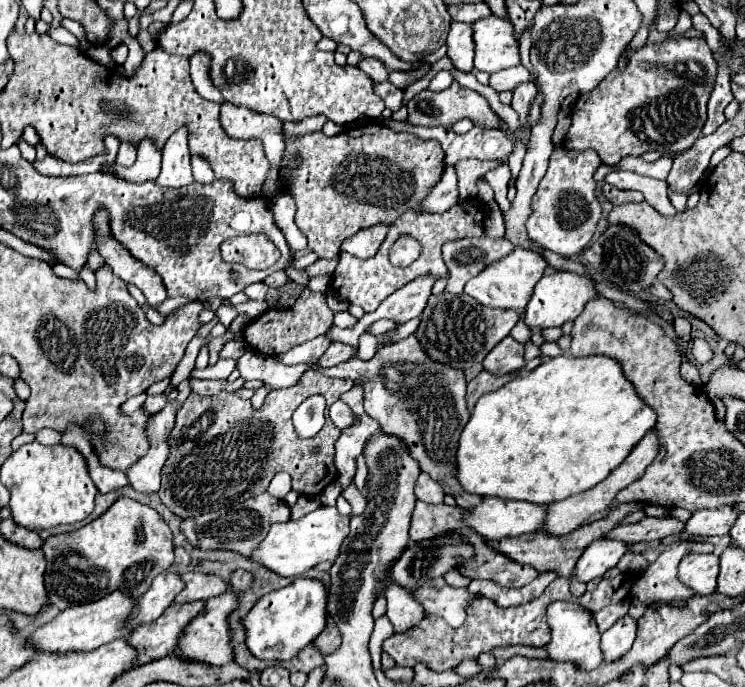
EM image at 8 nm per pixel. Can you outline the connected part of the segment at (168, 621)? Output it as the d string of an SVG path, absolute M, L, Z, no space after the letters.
M202 600L188 604L174 602L158 620L136 628L128 638L128 642L138 648L136 664L140 666L172 654L178 648L180 634L184 634L184 628L204 610L204 604Z

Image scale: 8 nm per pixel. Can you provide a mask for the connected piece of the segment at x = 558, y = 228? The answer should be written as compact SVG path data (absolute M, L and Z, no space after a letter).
M560 146L550 156L550 166L540 180L538 194L532 198L532 216L526 220L528 238L560 256L578 254L594 236L598 220L602 218L602 202L598 198L598 182L594 174L602 160L592 150L576 152Z

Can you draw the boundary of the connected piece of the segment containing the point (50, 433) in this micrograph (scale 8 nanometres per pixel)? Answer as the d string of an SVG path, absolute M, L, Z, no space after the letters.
M44 428L37 432L35 439L45 446L61 443L61 434L53 429Z

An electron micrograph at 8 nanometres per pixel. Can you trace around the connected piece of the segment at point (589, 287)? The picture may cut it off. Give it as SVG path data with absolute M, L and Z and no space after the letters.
M560 270L560 272L552 272L552 274L544 274L536 288L536 292L532 292L532 298L526 306L526 318L524 322L530 328L550 328L550 326L562 326L568 320L574 320L582 310L584 304L588 304L588 300L592 300L592 296L598 296L598 288L596 282L592 280L590 274L576 274L570 270Z

